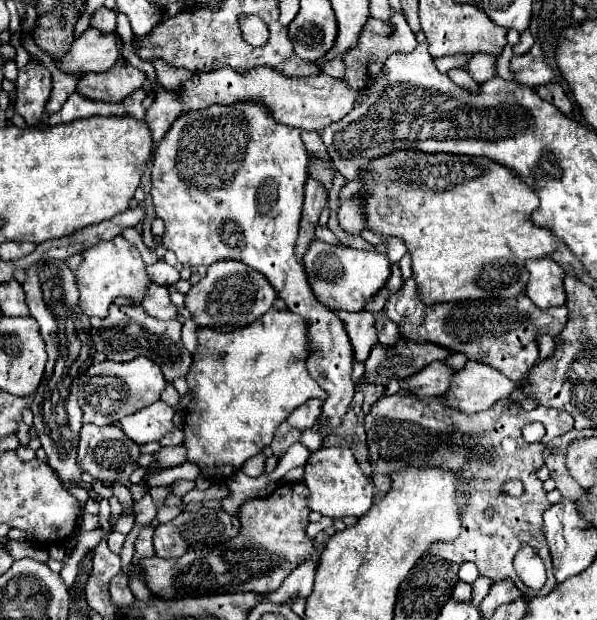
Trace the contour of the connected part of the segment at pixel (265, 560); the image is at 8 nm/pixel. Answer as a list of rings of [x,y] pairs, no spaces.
[[[284,483],[268,497],[256,497],[240,507],[240,533],[212,549],[188,551],[178,559],[146,557],[132,563],[134,573],[146,583],[154,597],[176,601],[218,593],[270,593],[312,555],[314,541],[306,535],[310,509],[306,507],[308,487],[304,483]]]

